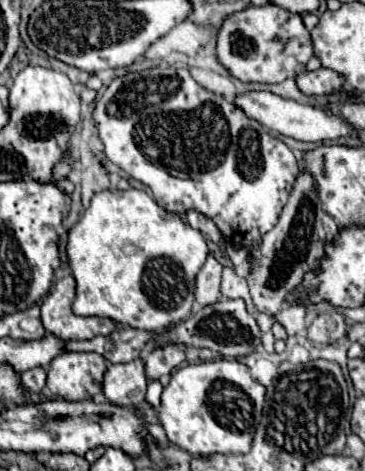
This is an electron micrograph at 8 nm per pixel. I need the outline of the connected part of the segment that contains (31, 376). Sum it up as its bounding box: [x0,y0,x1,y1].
[22,366,46,392]

